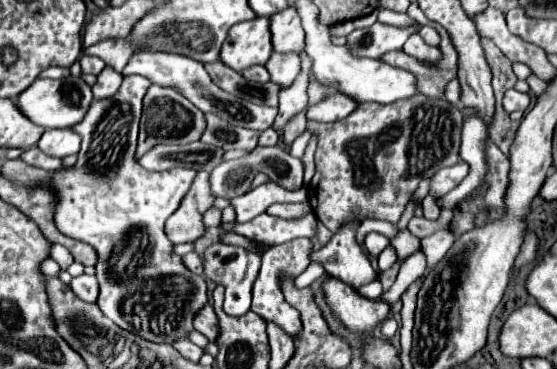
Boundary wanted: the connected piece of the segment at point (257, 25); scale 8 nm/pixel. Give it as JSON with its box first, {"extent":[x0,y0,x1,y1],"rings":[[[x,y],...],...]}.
{"extent":[221,18,271,72],"rings":[[[253,18],[239,22],[229,30],[229,36],[221,48],[221,62],[241,72],[247,66],[265,64],[271,56],[271,32],[269,18]]]}

